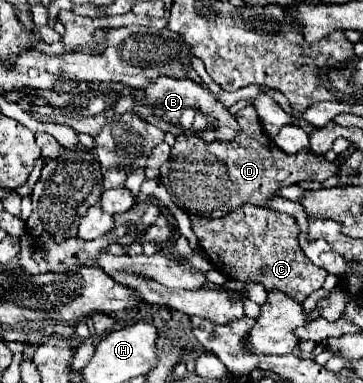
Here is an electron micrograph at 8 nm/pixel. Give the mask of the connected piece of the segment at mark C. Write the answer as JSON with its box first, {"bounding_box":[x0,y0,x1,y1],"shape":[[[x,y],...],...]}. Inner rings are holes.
{"bounding_box":[190,204,328,302],"shape":[[[244,204],[224,218],[212,220],[192,214],[190,222],[214,268],[232,280],[260,282],[266,290],[280,290],[296,302],[304,302],[312,292],[322,288],[328,276],[324,268],[312,264],[302,252],[298,244],[300,228],[290,214]]]}

